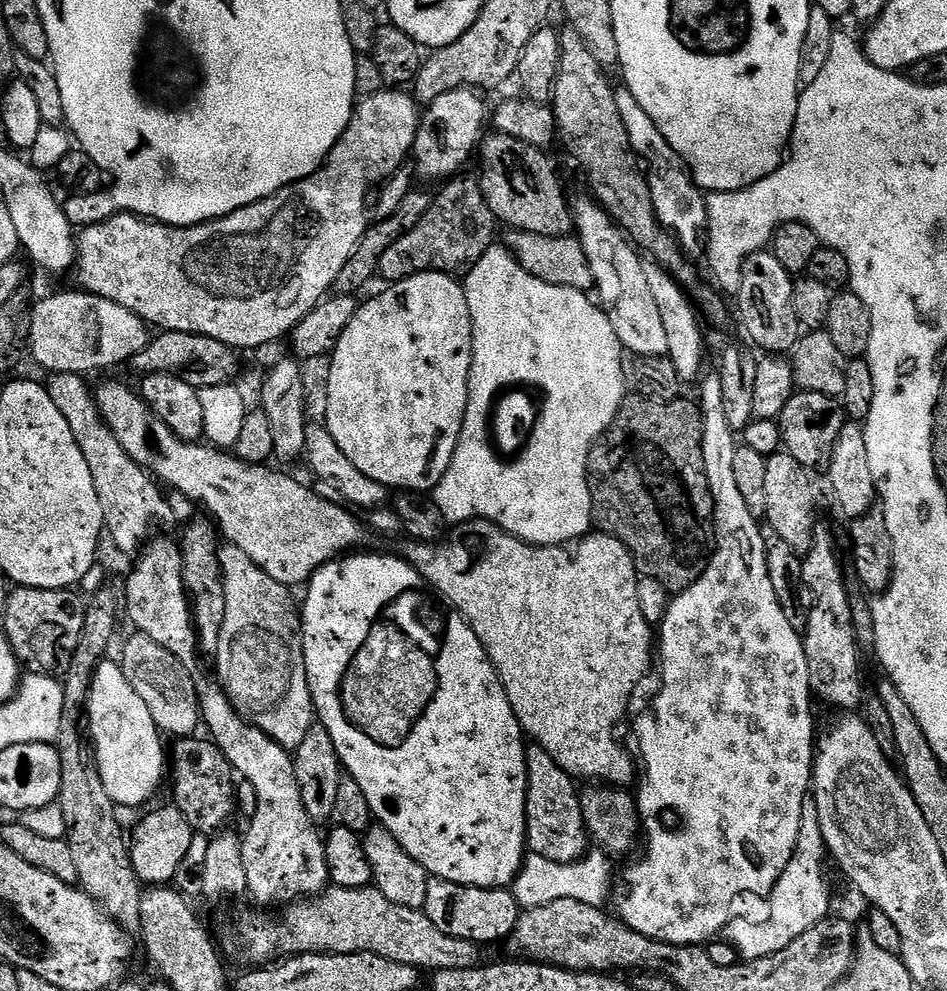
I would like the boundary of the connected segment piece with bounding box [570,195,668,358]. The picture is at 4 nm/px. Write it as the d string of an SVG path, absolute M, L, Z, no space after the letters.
M585 196L571 201L572 227L586 254L586 262L590 262L590 274L594 274L594 292L610 318L610 326L614 326L614 334L618 334L625 353L632 355L633 352L636 358L667 357L666 330L662 327L658 306L654 306L654 294L650 294L650 286L646 286L645 261L641 253L608 213L593 199Z

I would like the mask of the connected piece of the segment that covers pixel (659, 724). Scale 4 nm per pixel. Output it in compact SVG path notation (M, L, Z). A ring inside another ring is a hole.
M719 375L706 376L703 377L705 380L700 388L698 403L700 412L704 416L702 458L708 479L708 489L712 495L714 547L711 549L708 565L702 578L698 578L694 586L679 593L667 605L664 618L658 625L660 689L657 690L652 705L636 720L636 744L640 747L641 761L639 760L639 763L642 765L642 779L639 781L640 792L635 793L635 798L636 809L640 812L644 861L641 864L632 864L625 870L624 888L628 891L628 896L618 897L617 910L615 909L620 923L638 934L658 942L689 946L704 946L713 938L719 937L729 924L730 917L733 915L732 903L739 896L744 896L749 892L752 896L771 897L778 878L784 873L786 866L793 863L800 844L802 806L805 800L809 799L812 787L812 765L818 743L816 720L812 717L814 697L810 686L810 670L806 666L804 642L798 629L790 626L786 614L782 614L782 606L778 606L778 598L774 598L774 585L770 582L764 553L764 539L760 533L761 525L757 517L750 514L734 479L734 454L738 447L738 436L730 430L726 422L725 410L722 407L722 382ZM668 808L676 815L677 828L673 832L668 832Z

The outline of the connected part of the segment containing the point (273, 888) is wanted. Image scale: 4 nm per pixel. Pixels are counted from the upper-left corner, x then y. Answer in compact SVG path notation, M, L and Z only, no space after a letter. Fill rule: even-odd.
M211 675L208 676L195 677L203 727L205 729L208 727L207 735L212 743L216 744L218 750L222 750L225 758L232 763L233 773L240 780L250 782L257 794L257 809L247 821L248 833L243 833L240 842L242 866L246 870L248 883L247 895L253 896L260 904L280 904L279 906L287 906L301 898L319 896L330 884L328 859L324 853L324 840L316 833L317 825L308 816L306 807L302 804L302 795L298 790L298 779L295 774L295 762L289 749L274 742L274 738L270 738L262 730L258 730L256 726L242 719L228 700L220 681Z

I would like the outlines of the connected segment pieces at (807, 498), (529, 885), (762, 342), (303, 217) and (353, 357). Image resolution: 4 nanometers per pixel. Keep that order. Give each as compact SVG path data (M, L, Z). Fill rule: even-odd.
M779 450L766 459L766 524L797 554L810 550L812 531L818 523L816 504L812 501L812 484L808 476L809 469L802 467L789 452Z
M596 848L586 852L582 859L568 864L550 862L542 855L529 853L510 891L524 910L558 902L558 898L574 898L574 902L586 902L586 906L599 908L607 905L608 894L612 888L611 864L611 859Z
M771 250L763 252L755 252L750 254L750 258L746 258L744 269L742 270L742 286L739 292L735 293L734 300L740 307L740 324L744 327L744 332L757 344L764 354L788 354L796 345L796 341L802 335L802 329L798 318L794 314L794 283L793 273L786 270L786 266L782 266L782 262L778 262L778 258L774 258Z
M381 90L373 96L363 97L353 107L352 117L342 138L338 138L338 142L332 147L330 154L317 172L310 174L305 180L295 180L292 184L287 184L282 190L275 192L274 195L267 196L265 200L259 200L250 206L240 208L237 212L230 213L229 216L220 216L217 220L208 220L204 224L191 224L189 228L175 228L169 224L158 224L131 214L115 214L116 216L109 215L101 224L83 229L75 237L74 273L76 272L76 280L80 283L77 285L83 291L118 302L118 306L126 306L126 310L138 314L145 324L156 330L202 334L206 338L214 338L237 350L260 348L263 344L272 344L275 340L282 339L283 336L285 339L291 333L292 327L302 322L302 318L306 318L306 314L314 311L316 305L333 291L342 266L346 266L346 262L355 254L356 248L360 245L360 239L364 237L370 223L370 193L377 186L383 185L384 181L409 159L416 131L420 125L422 108L409 93L408 97L406 92L404 90Z
M423 272L405 280L398 280L387 285L385 292L377 294L373 300L359 305L354 318L346 326L342 338L338 338L336 348L330 353L332 365L328 368L328 401L324 404L323 423L330 430L334 442L338 442L338 450L366 474L366 478L374 478L374 482L382 482L389 490L405 492L431 493L438 482L446 474L450 466L450 458L454 458L454 450L458 446L458 438L462 434L462 422L466 418L468 405L468 383L470 382L470 366L472 365L472 323L470 322L470 306L466 306L464 285L457 277L448 276L444 272Z

